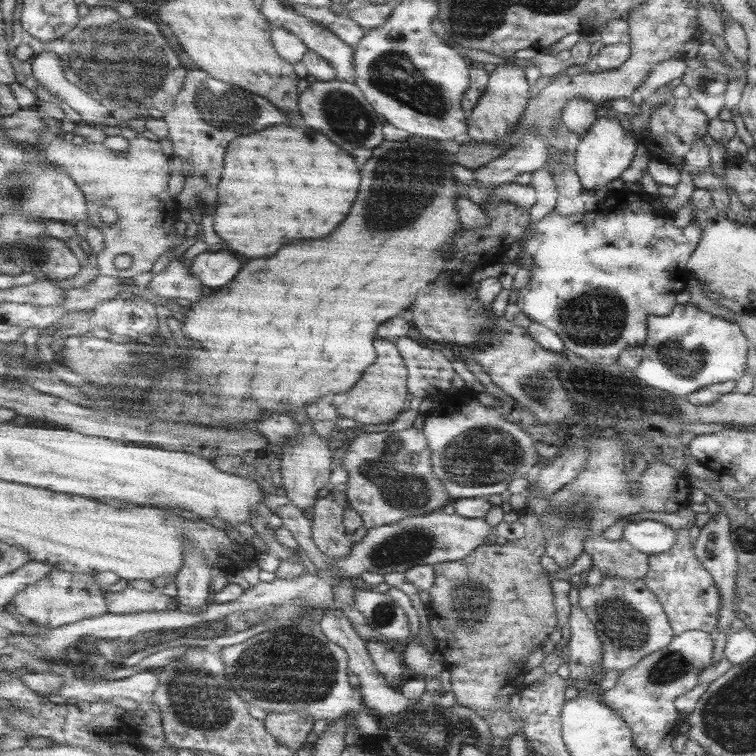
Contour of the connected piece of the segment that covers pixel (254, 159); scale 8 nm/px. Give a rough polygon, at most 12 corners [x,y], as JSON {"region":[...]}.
{"region":[[325,134],[227,150],[217,234],[247,258],[329,236],[361,170]]}

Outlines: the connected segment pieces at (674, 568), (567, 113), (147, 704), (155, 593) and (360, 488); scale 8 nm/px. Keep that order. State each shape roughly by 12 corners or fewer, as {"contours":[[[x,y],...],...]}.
{"contours":[[[689,530],[649,556],[643,582],[675,636],[711,634],[717,588],[693,556]],[[571,98],[563,110],[569,134],[581,138],[597,122],[597,106]],[[159,672],[125,680],[75,680],[59,696],[77,704],[131,698],[145,712],[139,746],[159,754],[165,740],[161,712],[151,704]],[[151,588],[107,592],[111,614],[171,610],[175,598]],[[425,430],[359,432],[341,468],[367,530],[455,498]]]}

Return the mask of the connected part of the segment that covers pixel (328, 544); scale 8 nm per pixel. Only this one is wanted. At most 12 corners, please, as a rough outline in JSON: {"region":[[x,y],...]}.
{"region":[[333,496],[311,512],[315,544],[335,560],[349,558],[357,536],[343,526]]}

